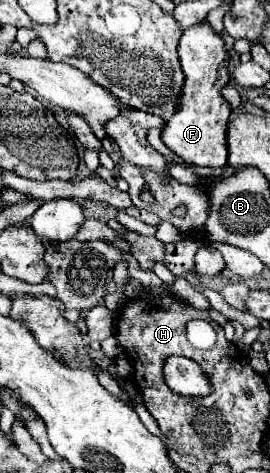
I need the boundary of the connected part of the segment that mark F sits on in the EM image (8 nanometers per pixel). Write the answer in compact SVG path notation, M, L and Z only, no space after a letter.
M199 21L185 29L179 39L179 59L185 73L183 99L175 115L167 121L161 139L181 159L199 167L227 165L227 123L231 105L223 97L223 87L229 83L229 53L221 33L213 31L207 21Z

